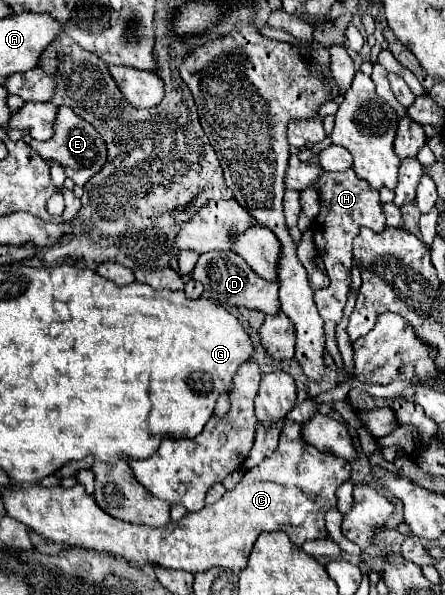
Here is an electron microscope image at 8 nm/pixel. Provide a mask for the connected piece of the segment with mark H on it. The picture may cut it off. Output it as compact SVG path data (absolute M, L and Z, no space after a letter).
M352 169L338 171L338 173L326 173L322 171L312 183L314 189L320 193L320 213L314 219L312 233L314 233L314 245L318 249L320 259L326 265L326 273L330 277L330 287L320 289L314 293L314 301L318 307L318 313L324 321L340 321L342 309L348 297L350 289L350 269L352 269L352 239L358 235L362 225L368 225L372 231L382 231L386 227L384 209L380 203L380 195L376 189L372 189L368 183L358 179Z

